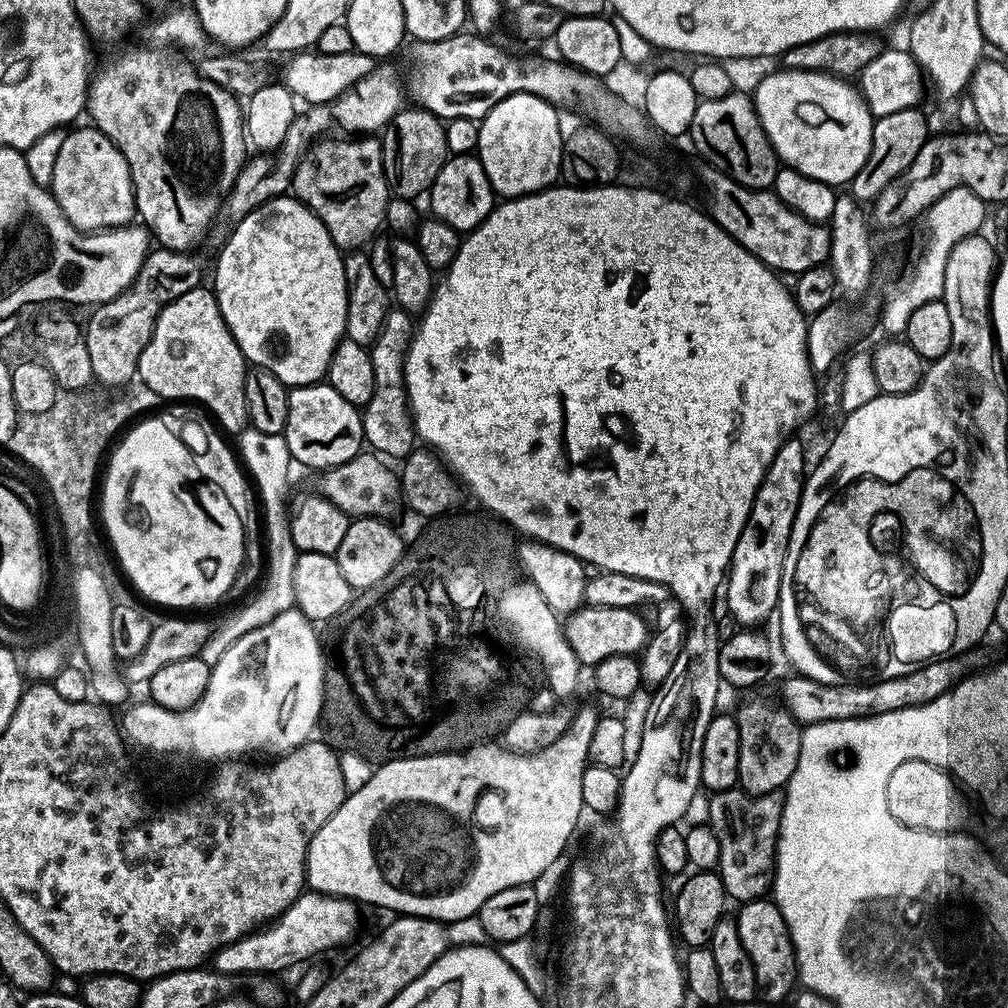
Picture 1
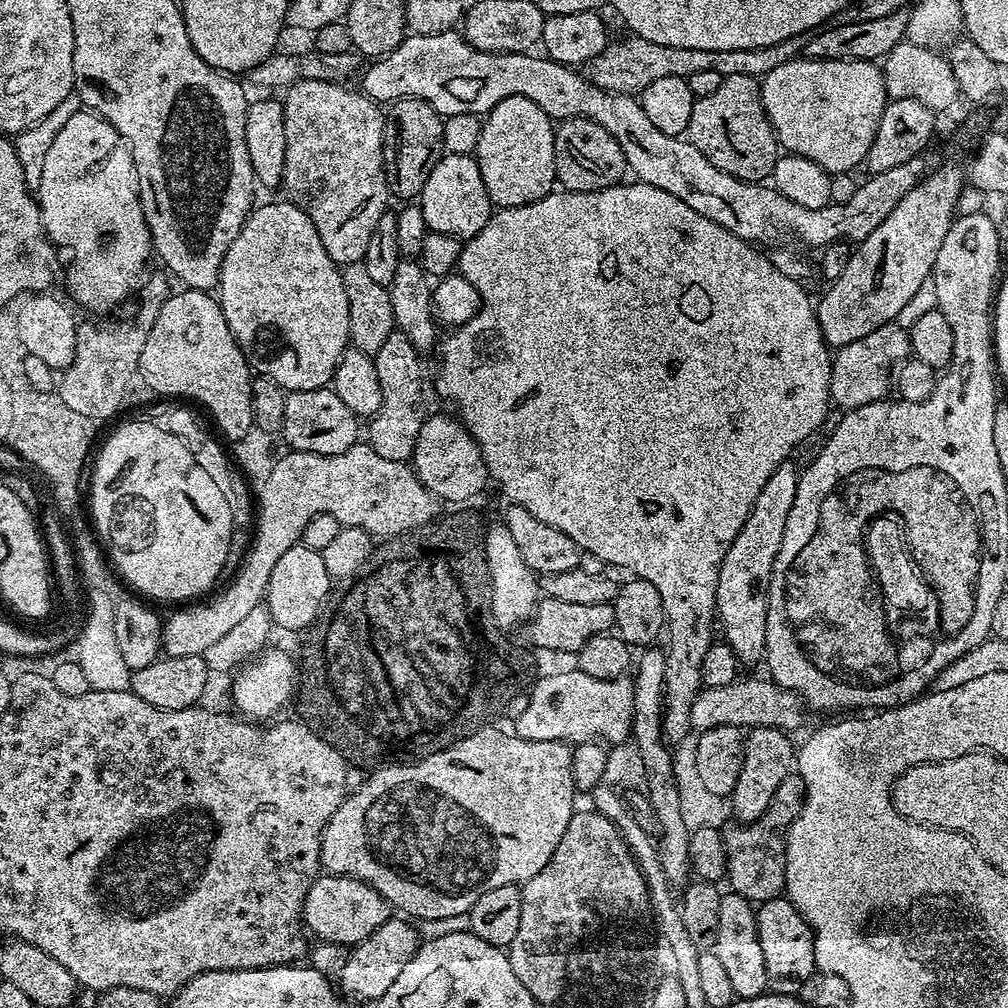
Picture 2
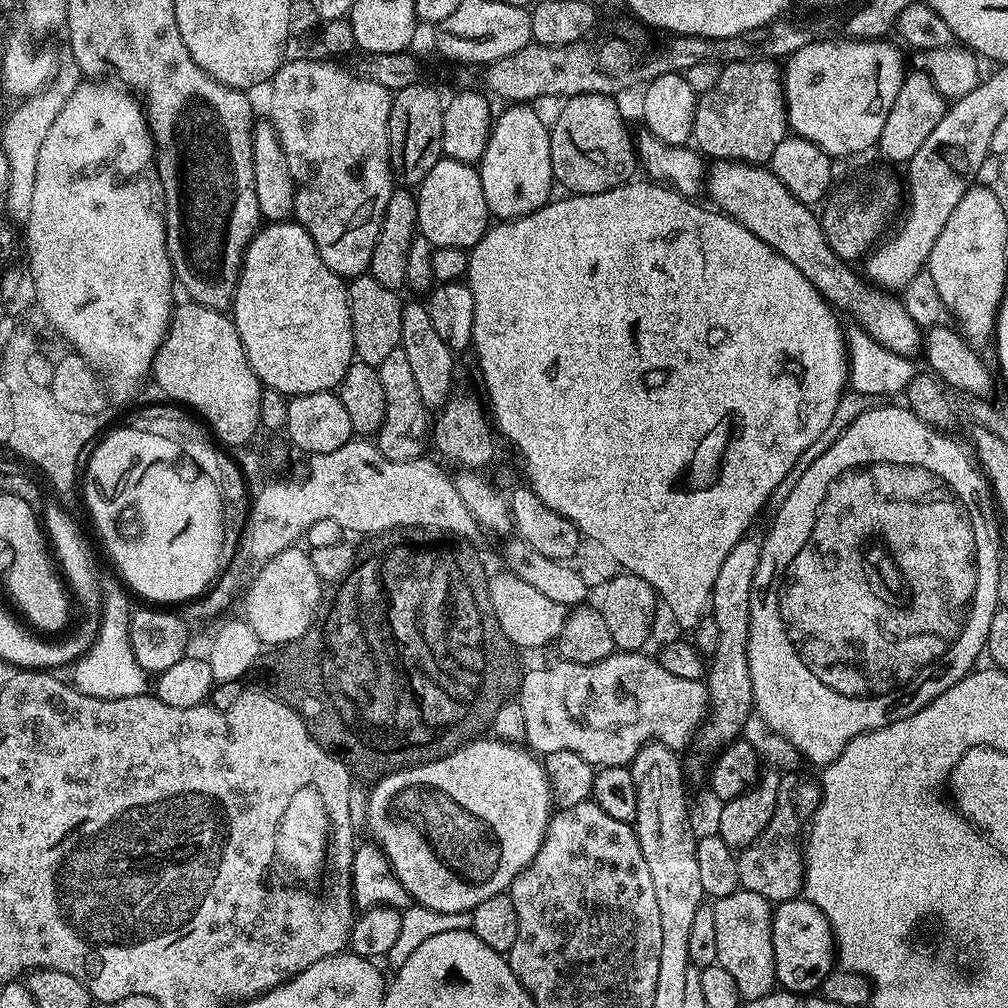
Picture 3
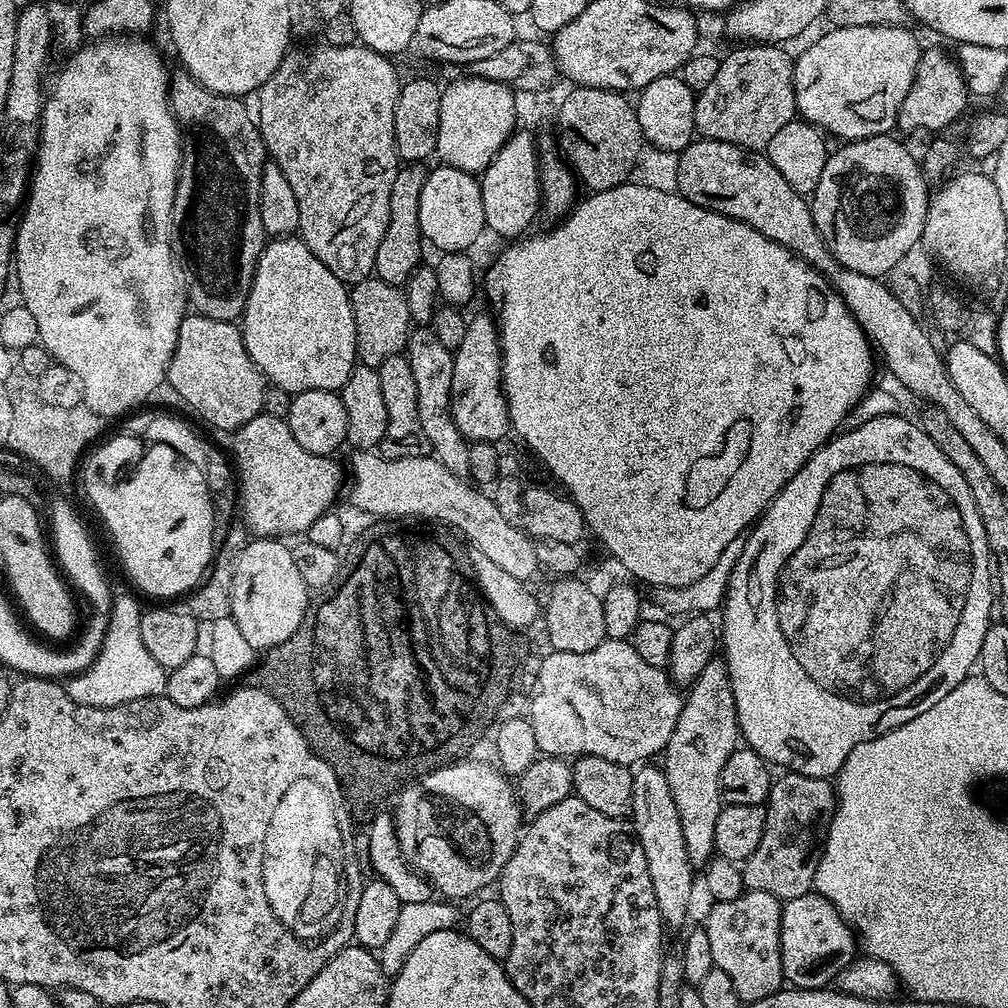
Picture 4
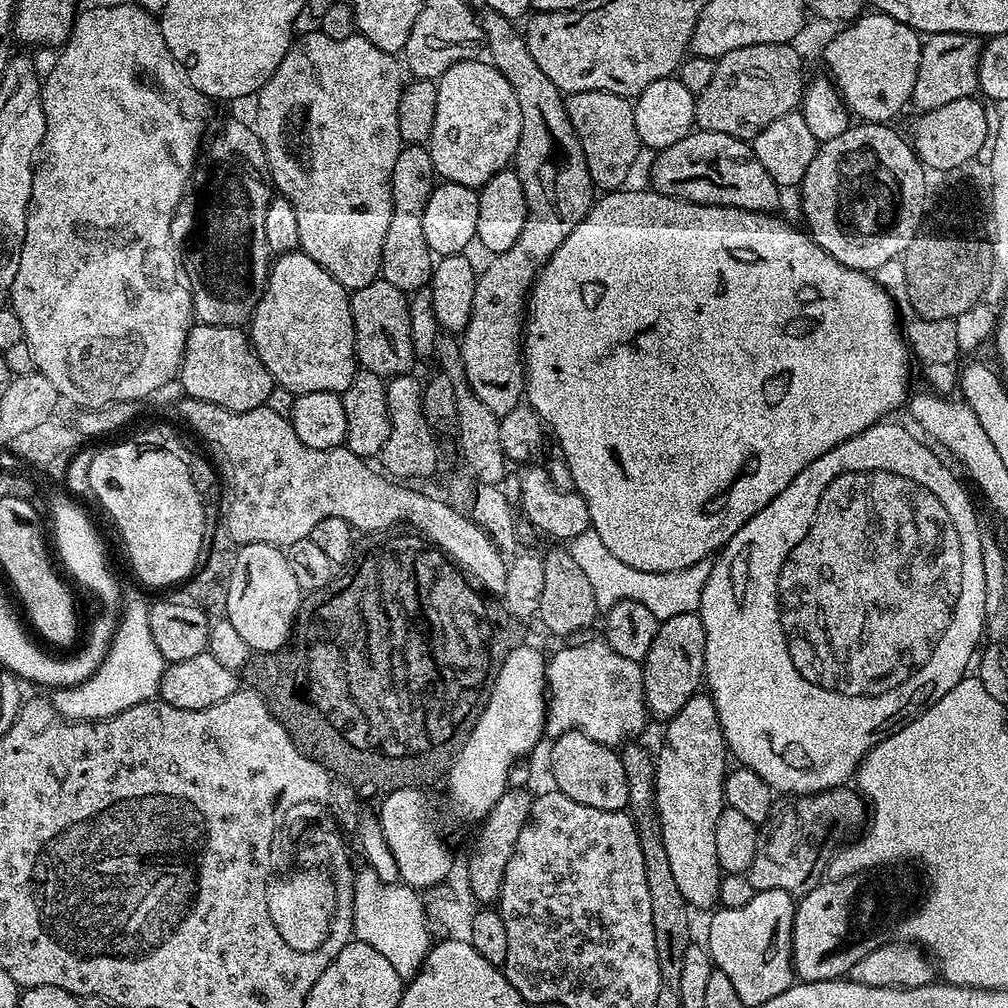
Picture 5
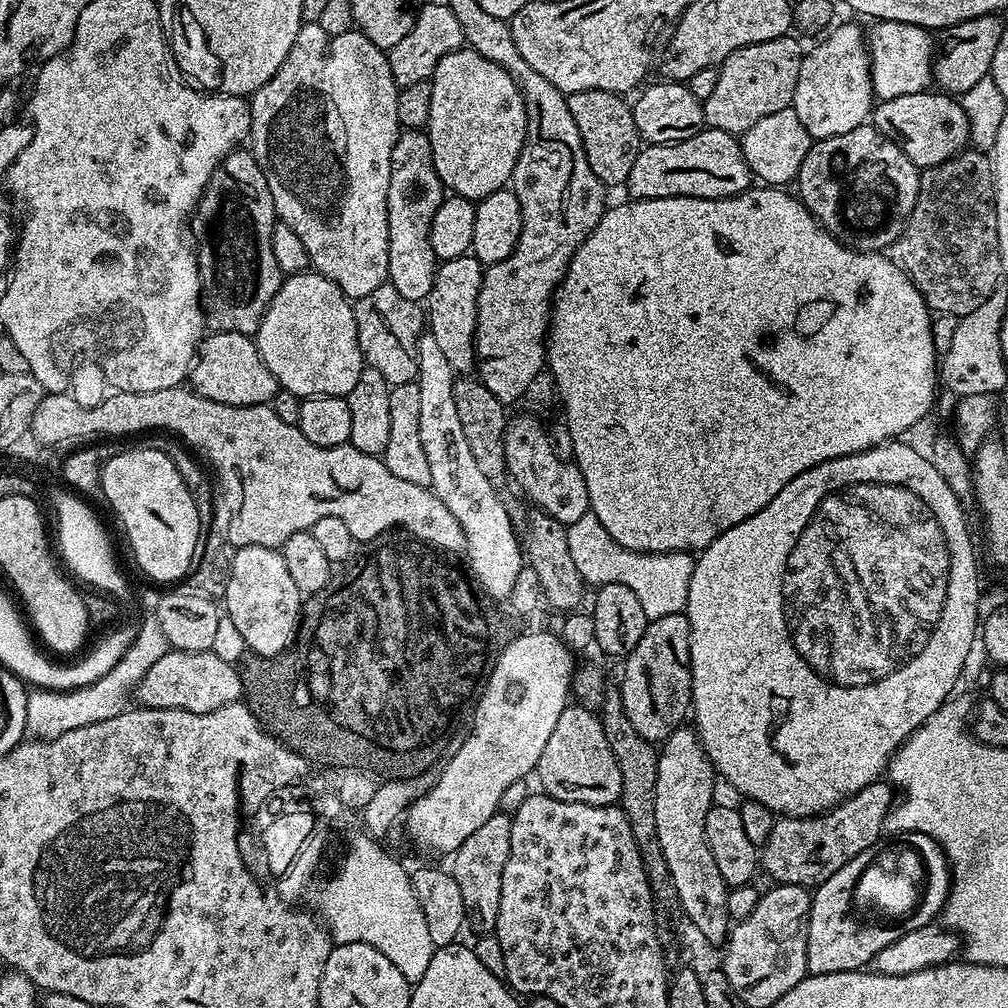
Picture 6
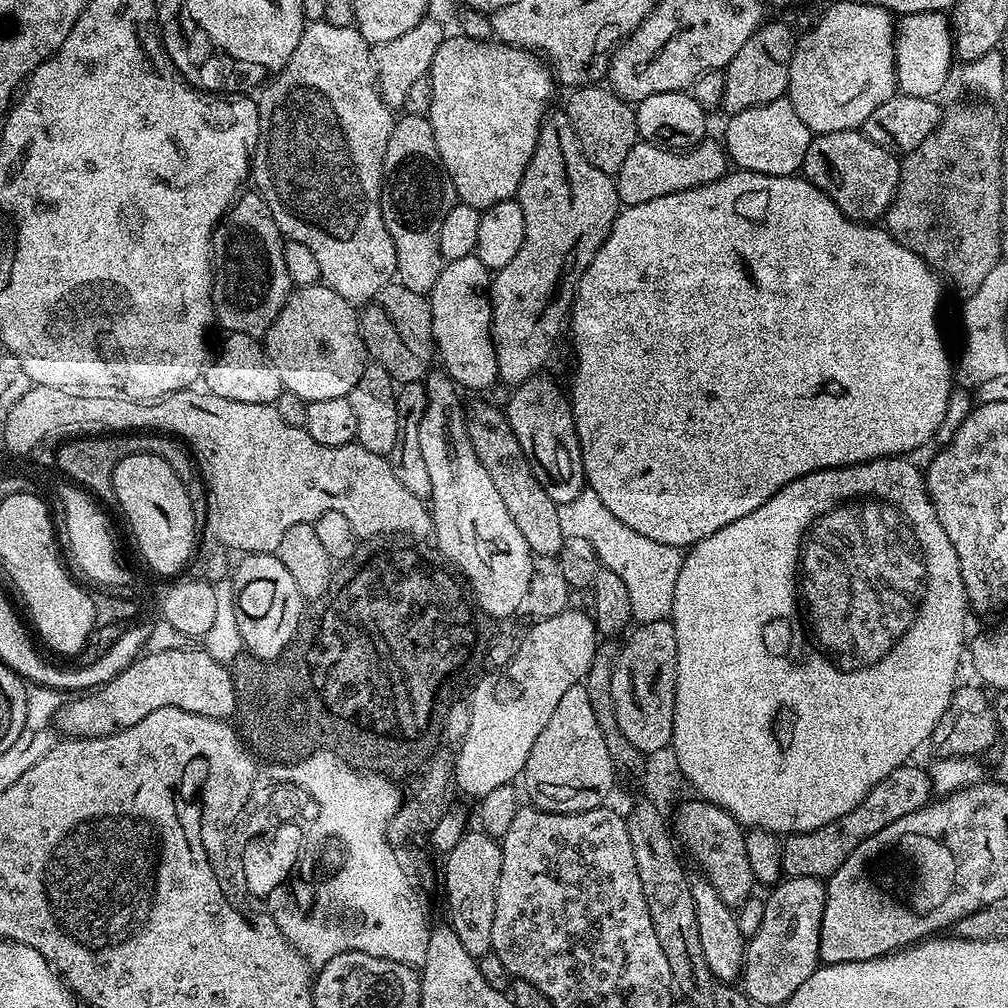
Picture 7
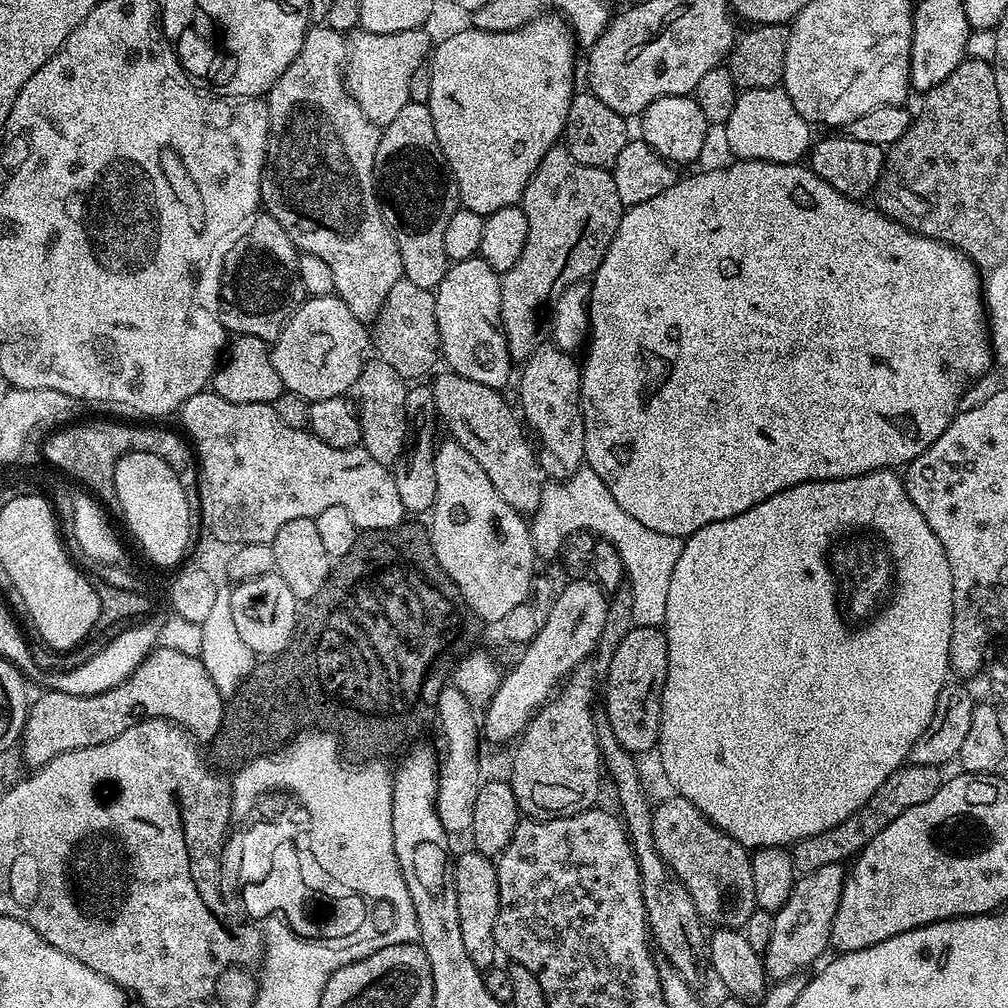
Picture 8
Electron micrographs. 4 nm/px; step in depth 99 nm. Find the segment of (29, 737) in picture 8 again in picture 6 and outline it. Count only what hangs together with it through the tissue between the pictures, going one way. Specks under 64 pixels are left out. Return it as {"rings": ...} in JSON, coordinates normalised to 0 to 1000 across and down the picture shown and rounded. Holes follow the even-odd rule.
{"rings":[[[168,645],[145,665],[145,673],[136,681],[134,693],[145,702],[176,702],[192,708],[204,708],[241,691],[242,682],[234,659],[216,653],[211,647],[177,647]]]}

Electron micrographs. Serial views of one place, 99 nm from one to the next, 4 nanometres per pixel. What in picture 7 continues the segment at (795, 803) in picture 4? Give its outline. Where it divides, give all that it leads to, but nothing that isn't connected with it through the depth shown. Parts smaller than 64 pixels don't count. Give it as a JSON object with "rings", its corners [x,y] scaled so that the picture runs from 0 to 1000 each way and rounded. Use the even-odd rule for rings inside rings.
{"rings":[[[902,756],[891,760],[891,764],[883,764],[843,808],[835,808],[827,815],[819,819],[812,819],[812,823],[803,825],[787,825],[778,833],[776,843],[777,868],[779,870],[795,869],[796,871],[812,871],[817,873],[825,869],[859,831],[871,827],[871,823],[879,823],[883,815],[891,815],[891,812],[899,812],[899,808],[907,808],[907,804],[917,801],[926,793],[927,787],[923,781],[923,770],[909,759],[909,756]]]}

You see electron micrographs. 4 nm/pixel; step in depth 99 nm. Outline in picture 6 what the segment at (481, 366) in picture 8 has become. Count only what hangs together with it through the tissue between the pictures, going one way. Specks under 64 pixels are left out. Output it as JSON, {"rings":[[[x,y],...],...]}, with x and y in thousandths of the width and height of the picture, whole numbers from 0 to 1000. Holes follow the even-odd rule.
{"rings":[[[467,252],[441,258],[433,267],[431,284],[423,299],[423,321],[427,332],[453,371],[467,370],[472,363],[472,305],[479,275],[480,266]]]}

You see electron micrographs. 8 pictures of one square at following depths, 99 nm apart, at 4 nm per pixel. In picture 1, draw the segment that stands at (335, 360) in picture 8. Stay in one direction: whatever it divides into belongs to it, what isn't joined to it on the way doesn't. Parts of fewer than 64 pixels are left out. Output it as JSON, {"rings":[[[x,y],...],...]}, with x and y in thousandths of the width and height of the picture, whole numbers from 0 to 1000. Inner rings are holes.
{"rings":[[[290,192],[274,194],[268,200],[256,204],[256,208],[244,212],[244,216],[235,218],[233,226],[225,231],[224,237],[226,239],[218,246],[218,255],[214,258],[214,271],[211,272],[208,282],[213,289],[216,304],[220,308],[220,315],[224,319],[232,339],[236,339],[243,358],[255,365],[268,367],[268,371],[272,371],[272,375],[276,375],[281,381],[285,381],[287,386],[299,385],[305,381],[318,380],[325,372],[325,360],[331,351],[331,347],[343,333],[345,277],[341,267],[339,247],[329,239],[320,220]]]}

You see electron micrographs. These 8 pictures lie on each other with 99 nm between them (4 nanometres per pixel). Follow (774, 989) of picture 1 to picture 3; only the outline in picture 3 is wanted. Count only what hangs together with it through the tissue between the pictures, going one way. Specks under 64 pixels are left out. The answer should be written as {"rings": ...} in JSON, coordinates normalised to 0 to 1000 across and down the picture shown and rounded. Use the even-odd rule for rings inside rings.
{"rings":[[[797,891],[778,893],[769,898],[766,906],[766,935],[770,975],[777,983],[806,986],[813,975],[827,963],[830,955],[829,932],[815,903]]]}

